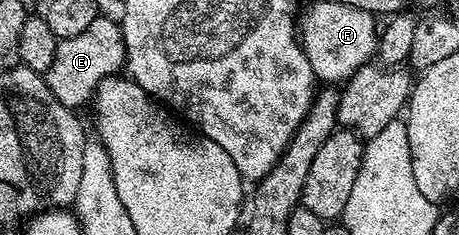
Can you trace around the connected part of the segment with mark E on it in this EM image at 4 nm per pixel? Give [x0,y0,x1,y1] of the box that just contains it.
[45,17,127,109]

